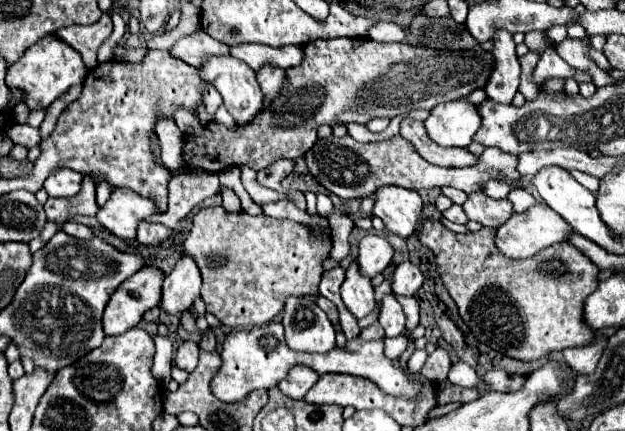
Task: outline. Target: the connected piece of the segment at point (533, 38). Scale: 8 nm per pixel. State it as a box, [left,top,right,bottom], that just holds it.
[526,31,548,51]

